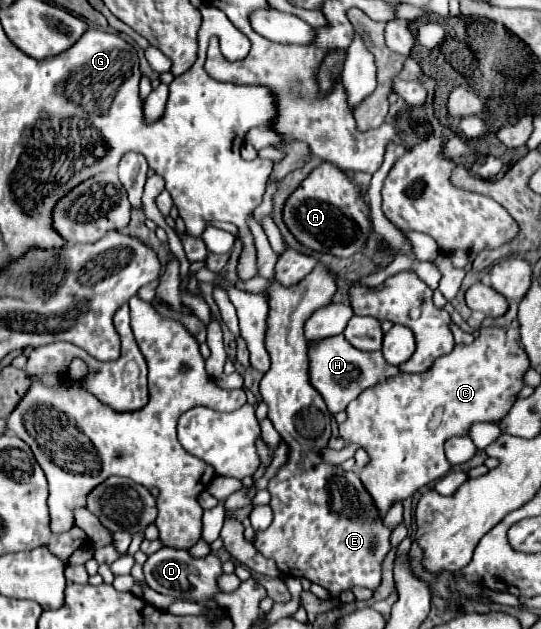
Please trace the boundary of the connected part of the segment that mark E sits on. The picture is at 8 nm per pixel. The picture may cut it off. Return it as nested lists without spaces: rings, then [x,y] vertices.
[[[317,264],[315,270],[303,278],[293,288],[283,288],[281,284],[273,282],[269,284],[261,276],[251,278],[249,282],[235,280],[234,286],[251,293],[267,292],[269,295],[269,332],[265,339],[265,345],[271,354],[271,368],[261,380],[261,398],[269,408],[269,420],[273,422],[275,430],[279,432],[281,440],[287,444],[289,454],[287,462],[277,470],[277,474],[269,480],[267,490],[271,494],[271,508],[273,508],[273,524],[265,532],[257,532],[255,548],[265,556],[275,560],[277,568],[285,576],[295,578],[307,578],[319,586],[323,586],[333,600],[339,598],[343,590],[351,590],[355,586],[377,590],[381,584],[381,564],[387,556],[391,546],[391,530],[385,526],[381,512],[377,510],[373,498],[369,498],[369,492],[365,490],[363,482],[357,478],[355,472],[345,472],[341,466],[329,466],[321,458],[321,450],[327,448],[327,440],[331,436],[331,414],[323,402],[323,398],[313,390],[309,384],[307,368],[307,348],[305,348],[305,335],[303,324],[305,320],[321,306],[327,306],[331,302],[331,296],[335,294],[335,278],[329,276],[329,272]]]

